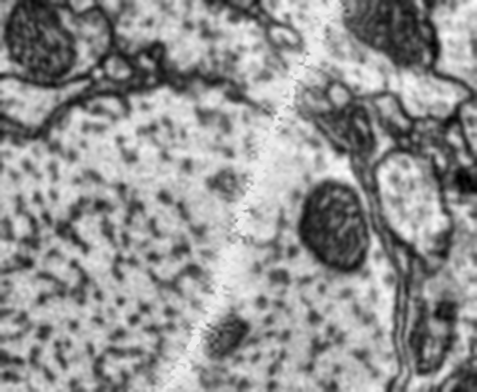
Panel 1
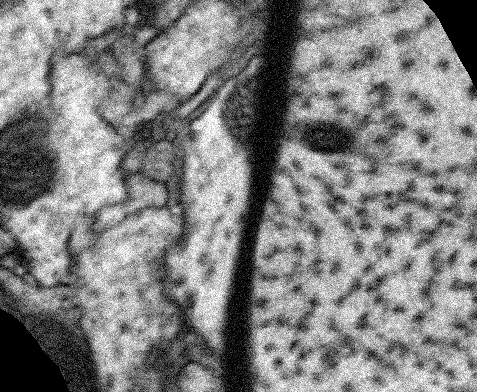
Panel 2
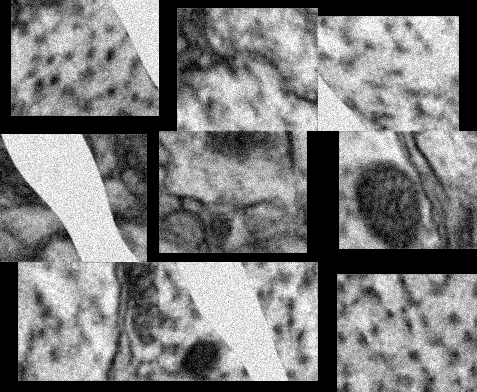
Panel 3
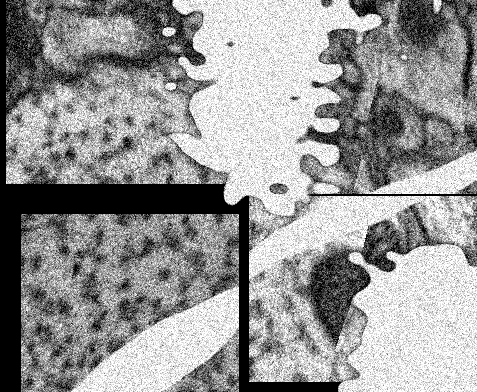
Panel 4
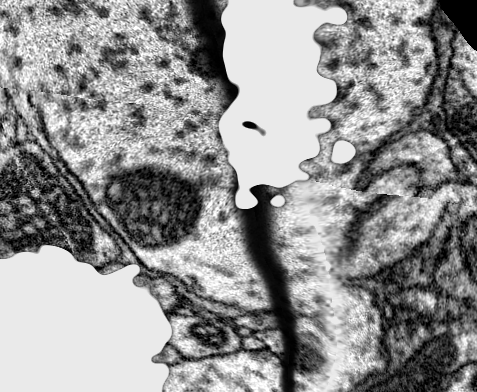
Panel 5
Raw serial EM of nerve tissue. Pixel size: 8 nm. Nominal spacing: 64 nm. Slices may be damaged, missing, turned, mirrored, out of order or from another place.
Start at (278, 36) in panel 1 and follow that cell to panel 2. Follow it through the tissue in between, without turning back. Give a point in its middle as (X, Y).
(82, 239)

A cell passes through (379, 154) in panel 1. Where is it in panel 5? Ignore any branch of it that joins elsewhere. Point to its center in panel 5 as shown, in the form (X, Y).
(195, 335)

